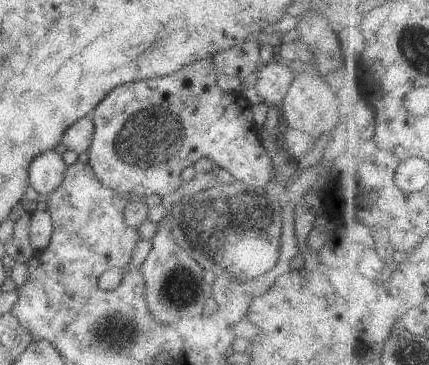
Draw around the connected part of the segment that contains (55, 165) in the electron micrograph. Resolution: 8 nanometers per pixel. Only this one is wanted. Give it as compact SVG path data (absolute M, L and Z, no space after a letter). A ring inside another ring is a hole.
M54 149L46 150L29 161L28 185L42 198L61 184L65 169L61 155Z

